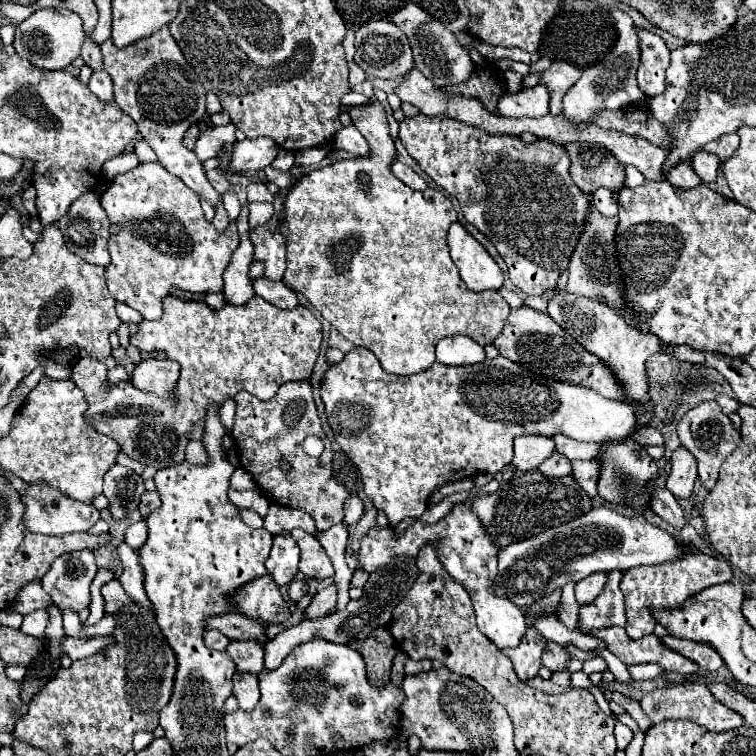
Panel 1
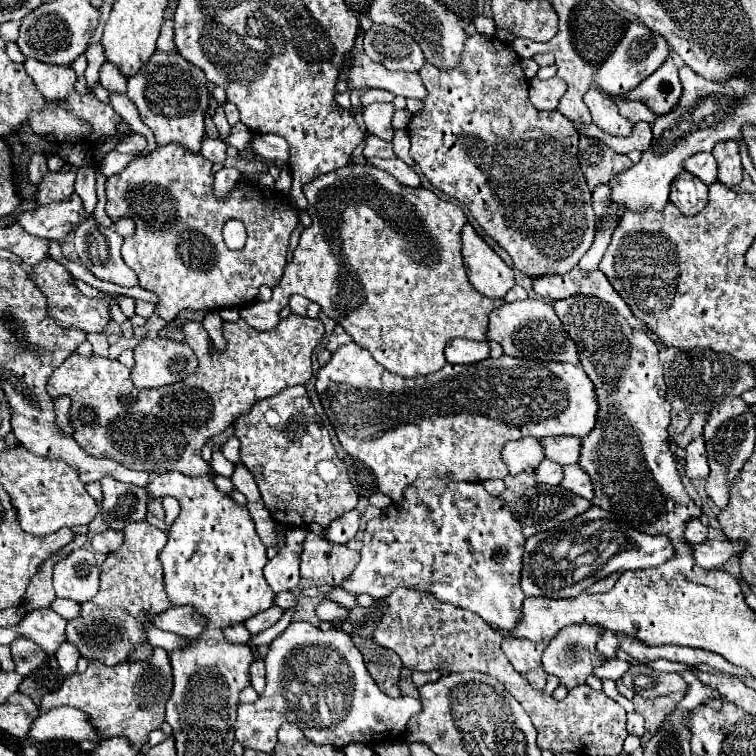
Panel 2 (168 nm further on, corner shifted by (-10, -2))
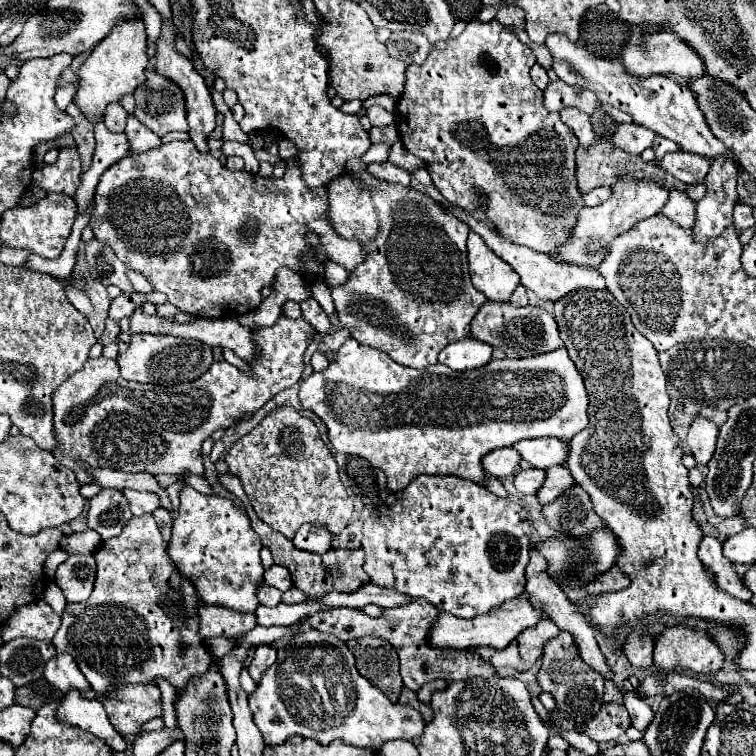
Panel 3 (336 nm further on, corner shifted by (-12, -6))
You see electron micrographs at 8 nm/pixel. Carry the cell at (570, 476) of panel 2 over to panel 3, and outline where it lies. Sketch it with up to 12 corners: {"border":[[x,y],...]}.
{"border":[[566,466],[548,468],[540,504],[556,500],[576,482]]}

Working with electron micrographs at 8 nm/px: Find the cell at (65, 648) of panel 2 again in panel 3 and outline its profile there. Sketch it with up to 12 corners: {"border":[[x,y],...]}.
{"border":[[76,688],[56,708],[56,720],[84,728],[112,750],[126,740],[112,728],[104,706]]}

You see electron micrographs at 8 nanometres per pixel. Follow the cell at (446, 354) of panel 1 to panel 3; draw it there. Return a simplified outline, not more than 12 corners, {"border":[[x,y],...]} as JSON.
{"border":[[474,338],[448,344],[438,362],[452,370],[488,364],[492,346]]}

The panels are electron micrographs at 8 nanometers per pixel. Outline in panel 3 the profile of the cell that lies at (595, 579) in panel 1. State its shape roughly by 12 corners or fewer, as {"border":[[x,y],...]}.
{"border":[[618,568],[586,584],[588,594],[618,592],[628,586],[628,576]]}

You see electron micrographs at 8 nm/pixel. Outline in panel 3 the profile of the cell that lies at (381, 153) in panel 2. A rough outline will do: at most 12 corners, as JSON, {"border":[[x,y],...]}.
{"border":[[402,142],[392,144],[388,160],[414,172],[424,162],[410,154]]}

